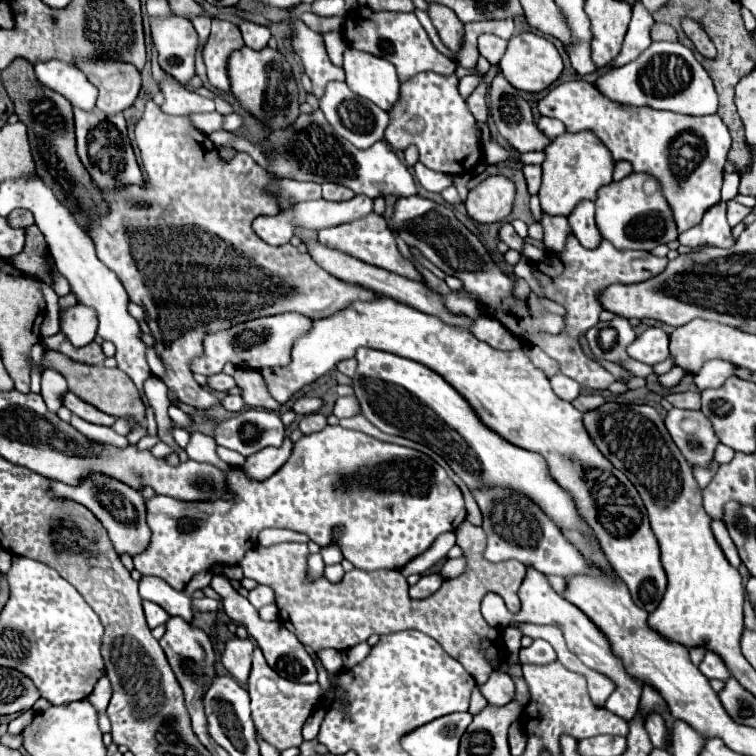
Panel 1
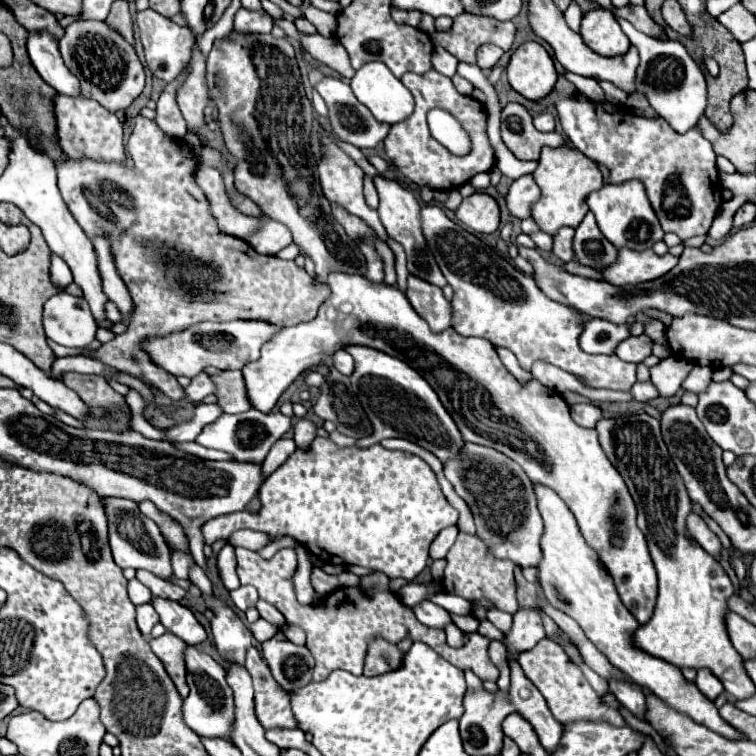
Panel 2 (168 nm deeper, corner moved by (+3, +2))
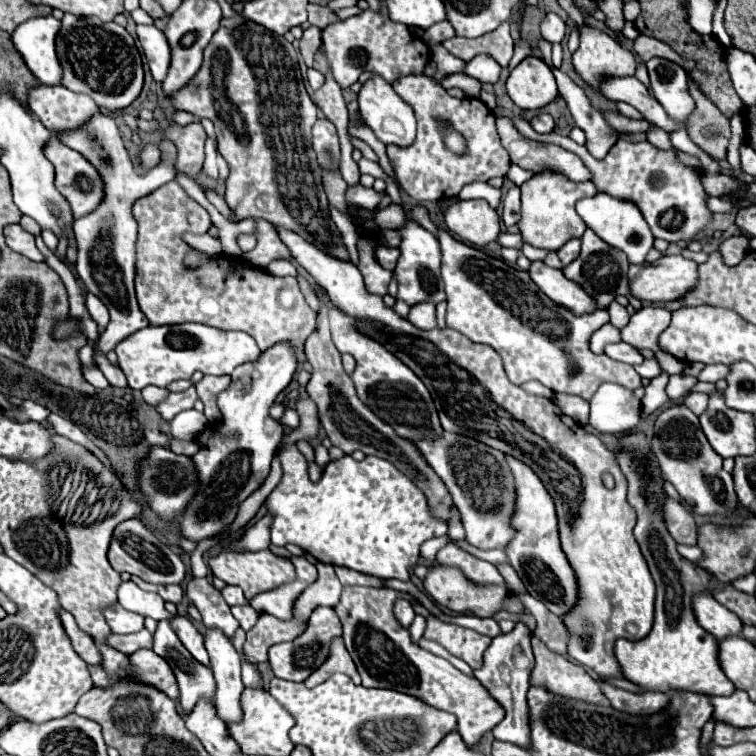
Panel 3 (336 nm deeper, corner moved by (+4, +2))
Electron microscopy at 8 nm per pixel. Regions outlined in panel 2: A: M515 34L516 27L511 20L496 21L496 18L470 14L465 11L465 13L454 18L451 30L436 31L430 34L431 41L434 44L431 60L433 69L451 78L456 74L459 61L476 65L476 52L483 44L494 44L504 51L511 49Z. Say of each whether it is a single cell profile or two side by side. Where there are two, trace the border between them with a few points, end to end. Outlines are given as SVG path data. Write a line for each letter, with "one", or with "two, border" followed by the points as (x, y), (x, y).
A: two, border (434, 47), (444, 47), (460, 60)

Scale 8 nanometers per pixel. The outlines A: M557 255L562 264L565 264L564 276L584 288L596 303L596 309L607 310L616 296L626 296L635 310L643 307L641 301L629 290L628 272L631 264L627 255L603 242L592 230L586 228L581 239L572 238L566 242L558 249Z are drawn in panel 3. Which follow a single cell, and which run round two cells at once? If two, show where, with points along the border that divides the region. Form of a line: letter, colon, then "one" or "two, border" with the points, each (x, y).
A: two, border (581, 239), (579, 253), (565, 266)

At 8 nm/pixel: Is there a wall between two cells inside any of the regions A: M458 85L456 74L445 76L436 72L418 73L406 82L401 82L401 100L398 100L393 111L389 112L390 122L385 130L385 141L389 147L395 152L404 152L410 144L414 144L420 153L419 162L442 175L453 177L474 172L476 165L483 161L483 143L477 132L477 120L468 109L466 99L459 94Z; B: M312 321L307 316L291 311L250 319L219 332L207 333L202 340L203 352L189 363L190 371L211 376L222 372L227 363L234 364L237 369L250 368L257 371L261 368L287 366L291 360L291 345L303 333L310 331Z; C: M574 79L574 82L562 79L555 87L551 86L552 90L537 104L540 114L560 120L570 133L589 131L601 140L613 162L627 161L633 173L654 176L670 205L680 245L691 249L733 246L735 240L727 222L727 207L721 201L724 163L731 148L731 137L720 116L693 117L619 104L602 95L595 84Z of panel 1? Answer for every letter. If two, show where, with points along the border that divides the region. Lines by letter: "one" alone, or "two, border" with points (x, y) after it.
A: one
B: one
C: two, border (720, 201), (701, 217), (700, 222), (696, 226), (679, 235)

